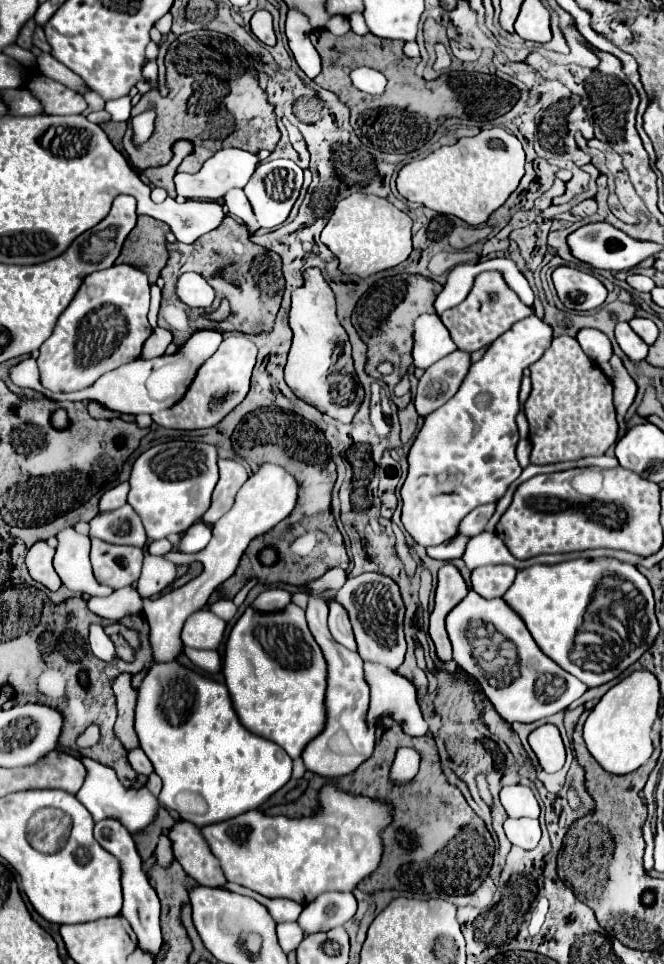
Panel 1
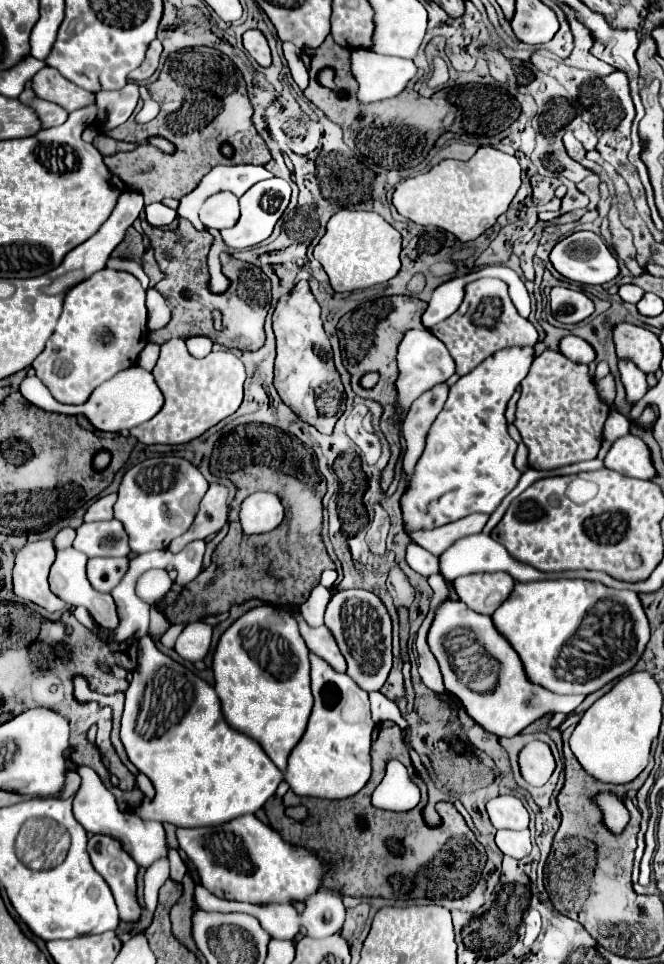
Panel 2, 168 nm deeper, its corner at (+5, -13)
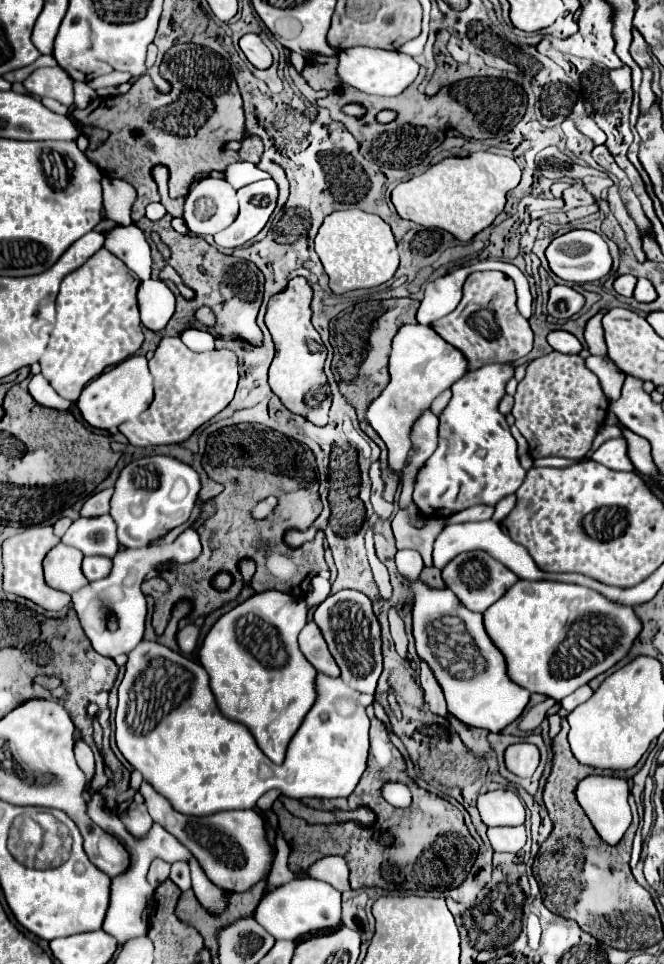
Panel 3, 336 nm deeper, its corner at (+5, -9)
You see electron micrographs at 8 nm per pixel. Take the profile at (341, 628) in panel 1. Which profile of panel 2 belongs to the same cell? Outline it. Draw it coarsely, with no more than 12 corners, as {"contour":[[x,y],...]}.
{"contour":[[298,610],[298,621],[308,649],[328,661],[336,671],[346,671],[332,631],[326,625],[310,629]]}

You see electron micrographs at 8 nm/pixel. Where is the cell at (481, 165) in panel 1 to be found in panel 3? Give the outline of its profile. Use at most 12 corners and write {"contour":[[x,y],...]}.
{"contour":[[446,157],[400,183],[402,219],[470,241],[518,183],[512,157]]}

